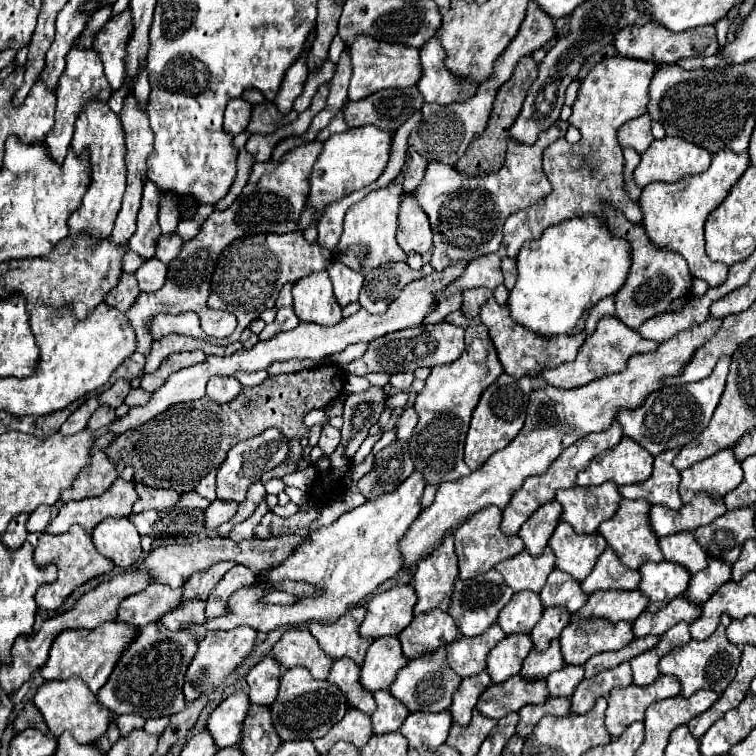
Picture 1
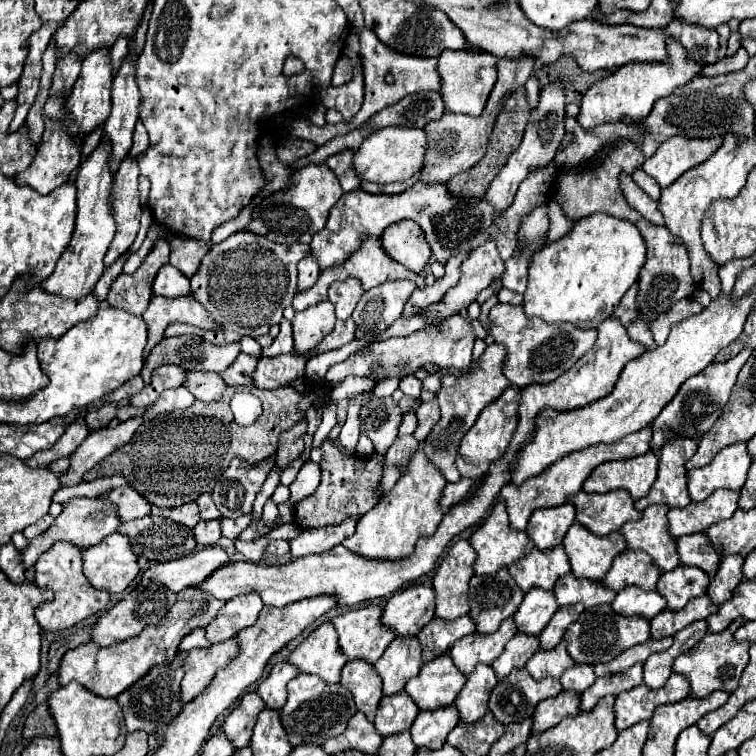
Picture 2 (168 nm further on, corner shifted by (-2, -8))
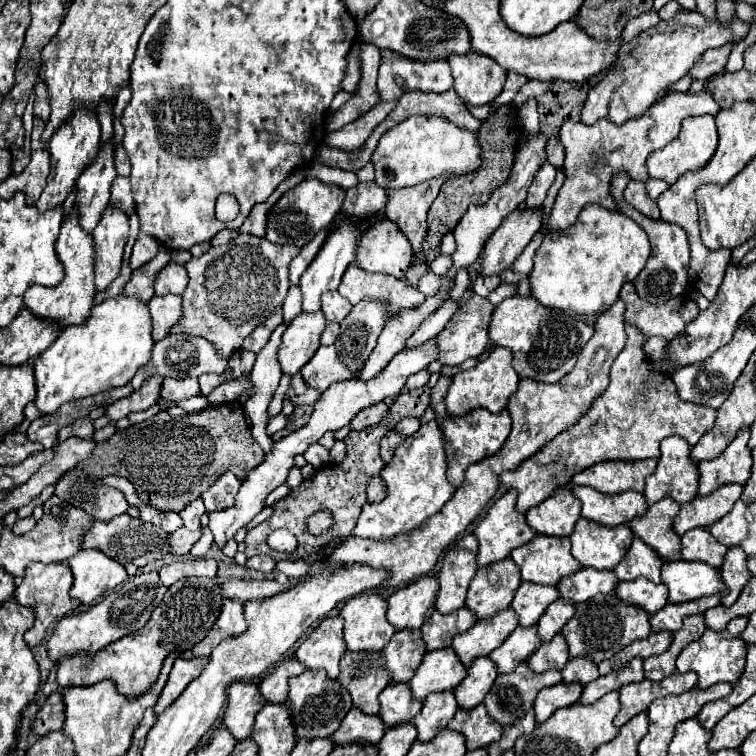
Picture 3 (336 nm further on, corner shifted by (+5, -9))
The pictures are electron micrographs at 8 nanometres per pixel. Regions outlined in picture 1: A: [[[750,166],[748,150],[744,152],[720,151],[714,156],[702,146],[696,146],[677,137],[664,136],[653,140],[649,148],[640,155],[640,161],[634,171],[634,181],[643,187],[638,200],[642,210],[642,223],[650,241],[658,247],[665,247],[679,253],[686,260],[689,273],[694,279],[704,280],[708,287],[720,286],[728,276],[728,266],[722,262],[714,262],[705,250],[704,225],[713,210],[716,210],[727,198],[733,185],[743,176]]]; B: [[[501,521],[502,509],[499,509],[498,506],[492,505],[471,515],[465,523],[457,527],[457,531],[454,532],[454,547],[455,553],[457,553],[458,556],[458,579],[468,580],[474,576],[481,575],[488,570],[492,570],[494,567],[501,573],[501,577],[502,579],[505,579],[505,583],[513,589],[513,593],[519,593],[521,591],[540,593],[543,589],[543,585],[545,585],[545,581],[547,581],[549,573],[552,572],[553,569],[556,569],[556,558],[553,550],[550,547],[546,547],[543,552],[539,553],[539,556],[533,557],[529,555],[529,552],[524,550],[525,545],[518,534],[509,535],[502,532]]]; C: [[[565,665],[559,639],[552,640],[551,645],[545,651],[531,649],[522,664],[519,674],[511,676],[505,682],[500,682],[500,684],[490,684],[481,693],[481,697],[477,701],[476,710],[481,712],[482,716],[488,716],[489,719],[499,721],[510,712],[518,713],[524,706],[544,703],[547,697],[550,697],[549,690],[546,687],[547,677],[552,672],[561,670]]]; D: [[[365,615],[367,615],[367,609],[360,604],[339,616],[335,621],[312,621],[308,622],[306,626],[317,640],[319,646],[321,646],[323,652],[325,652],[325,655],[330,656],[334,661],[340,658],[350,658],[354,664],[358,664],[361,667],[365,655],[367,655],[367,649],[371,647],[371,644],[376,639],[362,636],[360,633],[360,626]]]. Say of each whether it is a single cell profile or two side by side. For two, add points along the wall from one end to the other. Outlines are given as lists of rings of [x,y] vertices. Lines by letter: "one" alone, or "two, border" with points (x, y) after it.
A: two, border (713, 156), (708, 168), (703, 171), (683, 176), (676, 181), (653, 181), (643, 187)
B: two, border (523, 548), (519, 553), (507, 559), (502, 559), (494, 567)
C: two, border (519, 674), (527, 679), (545, 679)
D: one

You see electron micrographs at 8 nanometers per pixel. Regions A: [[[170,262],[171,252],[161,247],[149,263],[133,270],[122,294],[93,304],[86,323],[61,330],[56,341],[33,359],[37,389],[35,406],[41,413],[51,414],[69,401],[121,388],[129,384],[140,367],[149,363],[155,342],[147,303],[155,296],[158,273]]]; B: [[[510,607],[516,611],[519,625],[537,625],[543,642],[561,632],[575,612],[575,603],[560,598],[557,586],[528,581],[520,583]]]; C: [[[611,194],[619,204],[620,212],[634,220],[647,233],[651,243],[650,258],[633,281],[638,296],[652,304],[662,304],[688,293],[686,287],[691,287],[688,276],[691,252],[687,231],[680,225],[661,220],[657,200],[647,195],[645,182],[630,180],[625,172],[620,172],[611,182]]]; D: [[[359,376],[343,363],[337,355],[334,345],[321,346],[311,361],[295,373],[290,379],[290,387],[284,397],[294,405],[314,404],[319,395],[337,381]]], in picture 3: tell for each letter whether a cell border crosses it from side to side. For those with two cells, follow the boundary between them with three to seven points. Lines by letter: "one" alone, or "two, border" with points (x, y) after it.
A: two, border (121, 294), (136, 296), (146, 303)
B: two, border (559, 598), (556, 598), (543, 611), (537, 620), (537, 624)
C: two, border (629, 179), (622, 191), (623, 199), (643, 214), (660, 220)
D: two, border (299, 372), (301, 378), (320, 394)

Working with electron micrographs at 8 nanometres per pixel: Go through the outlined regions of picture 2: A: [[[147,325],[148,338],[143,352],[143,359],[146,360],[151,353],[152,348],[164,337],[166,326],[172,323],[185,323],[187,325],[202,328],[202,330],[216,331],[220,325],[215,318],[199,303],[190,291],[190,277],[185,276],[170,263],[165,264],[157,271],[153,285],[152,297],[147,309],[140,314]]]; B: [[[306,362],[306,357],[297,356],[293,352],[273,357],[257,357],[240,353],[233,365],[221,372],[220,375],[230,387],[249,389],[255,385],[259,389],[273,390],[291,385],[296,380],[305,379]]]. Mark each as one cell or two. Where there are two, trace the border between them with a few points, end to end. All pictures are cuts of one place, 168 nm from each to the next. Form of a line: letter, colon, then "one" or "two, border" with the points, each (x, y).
A: two, border (190, 292), (176, 297), (152, 295)
B: two, border (259, 357), (253, 372), (254, 384)

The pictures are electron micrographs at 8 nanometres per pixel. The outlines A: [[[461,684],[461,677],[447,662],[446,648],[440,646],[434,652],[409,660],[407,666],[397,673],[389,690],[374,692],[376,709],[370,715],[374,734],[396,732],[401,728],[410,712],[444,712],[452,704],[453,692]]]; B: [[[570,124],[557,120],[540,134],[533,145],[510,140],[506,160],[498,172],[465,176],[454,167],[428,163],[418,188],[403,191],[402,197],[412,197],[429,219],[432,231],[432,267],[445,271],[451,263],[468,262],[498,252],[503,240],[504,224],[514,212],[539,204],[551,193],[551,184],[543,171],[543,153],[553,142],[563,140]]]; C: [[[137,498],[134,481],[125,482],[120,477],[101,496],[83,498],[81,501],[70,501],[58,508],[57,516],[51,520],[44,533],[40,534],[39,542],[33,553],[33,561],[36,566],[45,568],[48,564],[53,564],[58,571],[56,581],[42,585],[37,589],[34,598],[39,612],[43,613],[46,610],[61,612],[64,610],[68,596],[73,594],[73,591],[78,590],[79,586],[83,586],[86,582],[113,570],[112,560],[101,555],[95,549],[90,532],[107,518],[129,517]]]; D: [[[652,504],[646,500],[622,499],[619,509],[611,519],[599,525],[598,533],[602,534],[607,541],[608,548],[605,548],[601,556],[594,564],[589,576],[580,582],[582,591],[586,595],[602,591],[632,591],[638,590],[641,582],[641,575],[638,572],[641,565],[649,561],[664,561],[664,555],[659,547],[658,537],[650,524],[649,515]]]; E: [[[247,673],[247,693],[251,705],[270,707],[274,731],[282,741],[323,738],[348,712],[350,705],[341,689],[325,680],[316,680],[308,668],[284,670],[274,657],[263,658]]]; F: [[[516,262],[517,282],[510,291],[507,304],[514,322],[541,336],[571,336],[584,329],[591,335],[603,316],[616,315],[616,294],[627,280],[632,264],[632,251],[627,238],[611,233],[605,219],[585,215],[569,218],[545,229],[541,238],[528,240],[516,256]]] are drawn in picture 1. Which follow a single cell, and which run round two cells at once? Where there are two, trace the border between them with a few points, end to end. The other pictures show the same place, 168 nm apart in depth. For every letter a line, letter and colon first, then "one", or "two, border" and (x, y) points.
A: two, border (389, 689), (390, 693), (410, 711)
B: one
C: two, border (44, 533), (57, 535), (66, 531), (73, 524), (81, 525), (89, 533)
D: two, border (608, 547), (625, 566), (637, 570)
E: two, border (285, 670), (279, 681), (276, 698), (270, 707)
F: two, border (615, 295), (609, 294), (605, 296), (591, 309), (584, 323), (585, 328)

